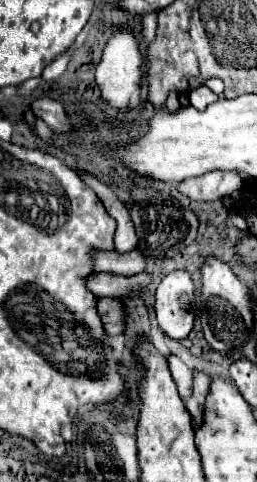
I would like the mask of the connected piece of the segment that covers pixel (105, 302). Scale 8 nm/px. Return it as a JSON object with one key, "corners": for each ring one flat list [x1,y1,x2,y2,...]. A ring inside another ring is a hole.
{"corners":[[101,297,99,299,99,313,109,335,121,335,125,329,125,305,119,299]]}

